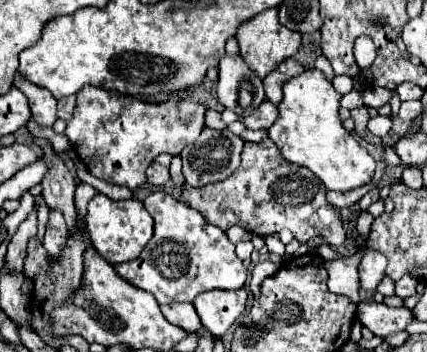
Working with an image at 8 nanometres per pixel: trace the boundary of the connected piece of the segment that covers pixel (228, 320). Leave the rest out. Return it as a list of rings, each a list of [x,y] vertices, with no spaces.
[[[210,290],[196,296],[192,302],[202,326],[212,336],[222,336],[246,310],[246,290]]]

